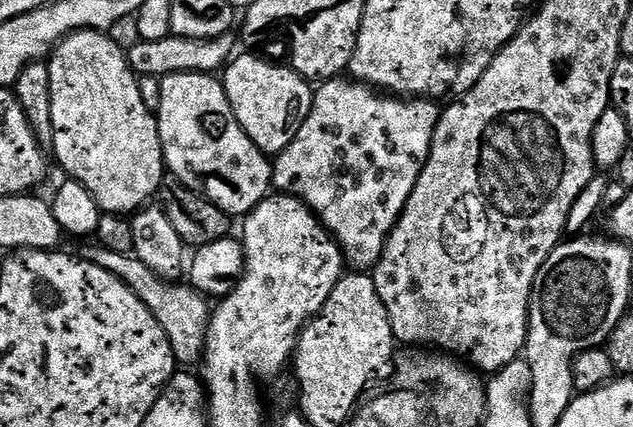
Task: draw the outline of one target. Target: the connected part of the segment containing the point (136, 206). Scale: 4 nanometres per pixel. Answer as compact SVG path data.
M76 30L68 38L64 38L50 55L49 76L51 77L51 91L53 92L53 153L55 153L56 160L59 161L60 168L67 173L64 175L72 182L81 183L91 193L93 200L97 200L102 213L131 216L144 209L158 195L159 187L165 181L163 145L159 135L159 120L156 111L145 108L145 100L141 100L139 78L132 70L130 62L127 61L125 51L114 43L110 33L97 30Z

